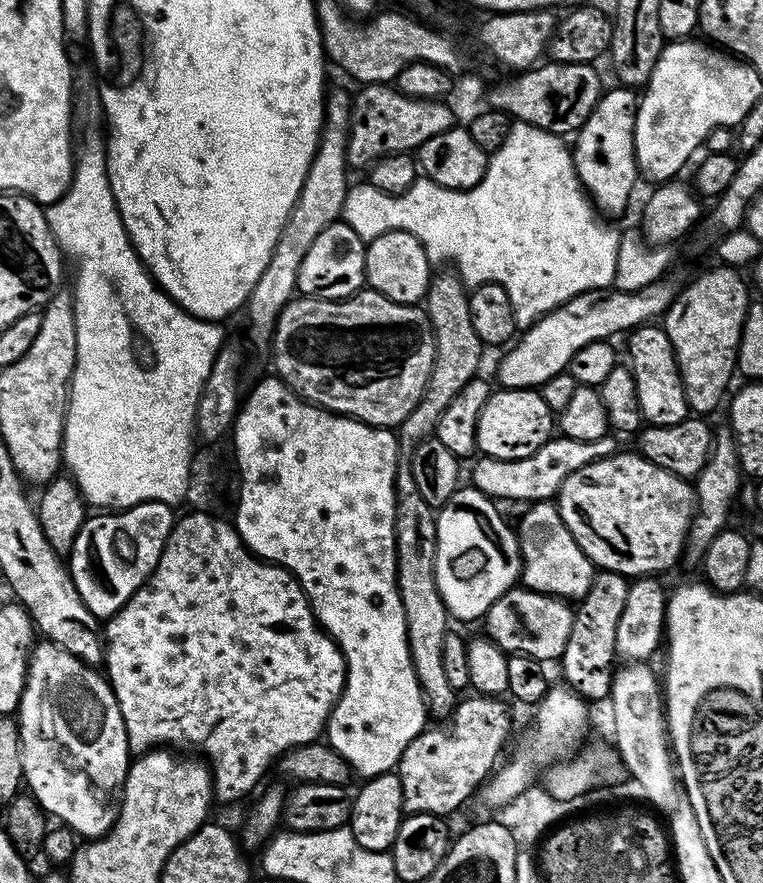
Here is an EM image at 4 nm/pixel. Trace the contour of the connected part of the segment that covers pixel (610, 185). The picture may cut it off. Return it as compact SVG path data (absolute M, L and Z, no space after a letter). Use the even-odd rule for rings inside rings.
M632 90L625 93L624 104L628 107L628 113L625 116L620 112L611 112L608 108L602 109L603 107L600 106L592 109L588 116L590 133L589 136L584 136L584 148L580 148L580 169L576 171L593 205L605 217L623 214L624 207L628 204L628 195L634 188L635 180L638 180L634 152L636 114L632 111L638 103L638 96Z

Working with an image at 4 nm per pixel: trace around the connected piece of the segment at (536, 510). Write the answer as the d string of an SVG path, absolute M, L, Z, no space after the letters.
M551 499L533 503L529 508L532 509L520 520L520 528L518 524L521 563L520 580L523 587L535 592L544 592L547 596L558 596L569 602L579 601L580 597L585 596L590 590L594 575L594 565L576 544L570 530L564 525L557 505Z

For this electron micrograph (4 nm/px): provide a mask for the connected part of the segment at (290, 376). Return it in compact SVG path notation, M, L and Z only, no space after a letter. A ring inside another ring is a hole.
M361 290L347 296L344 300L314 300L311 298L294 298L286 307L280 311L279 318L276 319L276 331L272 337L270 352L276 355L276 360L280 363L278 375L284 381L287 388L302 400L307 400L310 404L318 404L342 416L350 416L353 420L361 420L363 424L371 424L373 428L395 429L404 421L406 414L418 406L418 398L422 398L422 390L426 390L426 382L430 378L430 370L434 366L434 354L436 353L436 343L432 327L428 321L428 313L423 307L414 304L399 304L390 298L386 298L381 292L371 292Z

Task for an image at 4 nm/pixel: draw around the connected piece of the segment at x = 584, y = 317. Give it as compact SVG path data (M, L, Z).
M661 278L633 292L619 292L612 286L595 288L559 304L553 312L546 313L535 324L525 327L522 332L524 337L520 336L507 349L509 352L500 360L499 383L506 388L539 389L548 380L563 373L570 358L574 358L582 346L590 346L590 342L599 340L611 341L612 336L619 332L628 334L640 325L663 317L678 295L678 285L668 279Z

